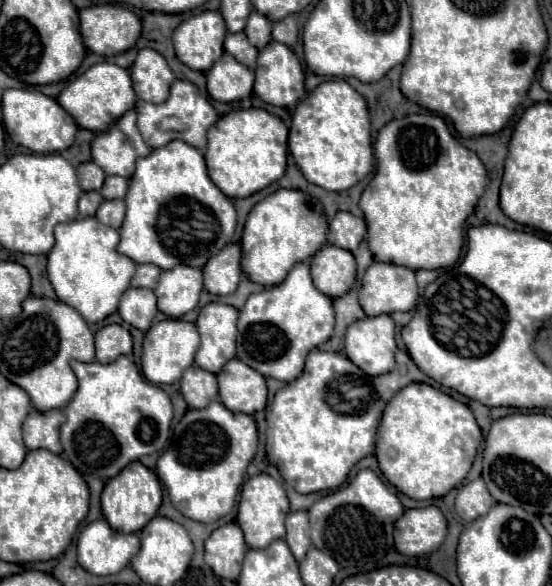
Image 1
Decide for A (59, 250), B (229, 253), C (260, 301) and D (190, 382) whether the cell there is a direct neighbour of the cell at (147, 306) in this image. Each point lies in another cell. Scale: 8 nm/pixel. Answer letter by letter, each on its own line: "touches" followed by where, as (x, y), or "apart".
A: touches (120, 298)
B: apart
C: apart
D: apart

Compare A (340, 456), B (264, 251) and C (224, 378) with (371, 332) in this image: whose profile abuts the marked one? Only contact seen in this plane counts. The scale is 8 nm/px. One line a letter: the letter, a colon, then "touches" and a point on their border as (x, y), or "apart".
A: touches (355, 363)
B: apart
C: apart

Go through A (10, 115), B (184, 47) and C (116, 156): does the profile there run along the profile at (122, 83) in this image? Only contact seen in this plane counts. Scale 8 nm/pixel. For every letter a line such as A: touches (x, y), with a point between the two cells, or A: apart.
A: touches (67, 112)
B: apart
C: touches (114, 120)

